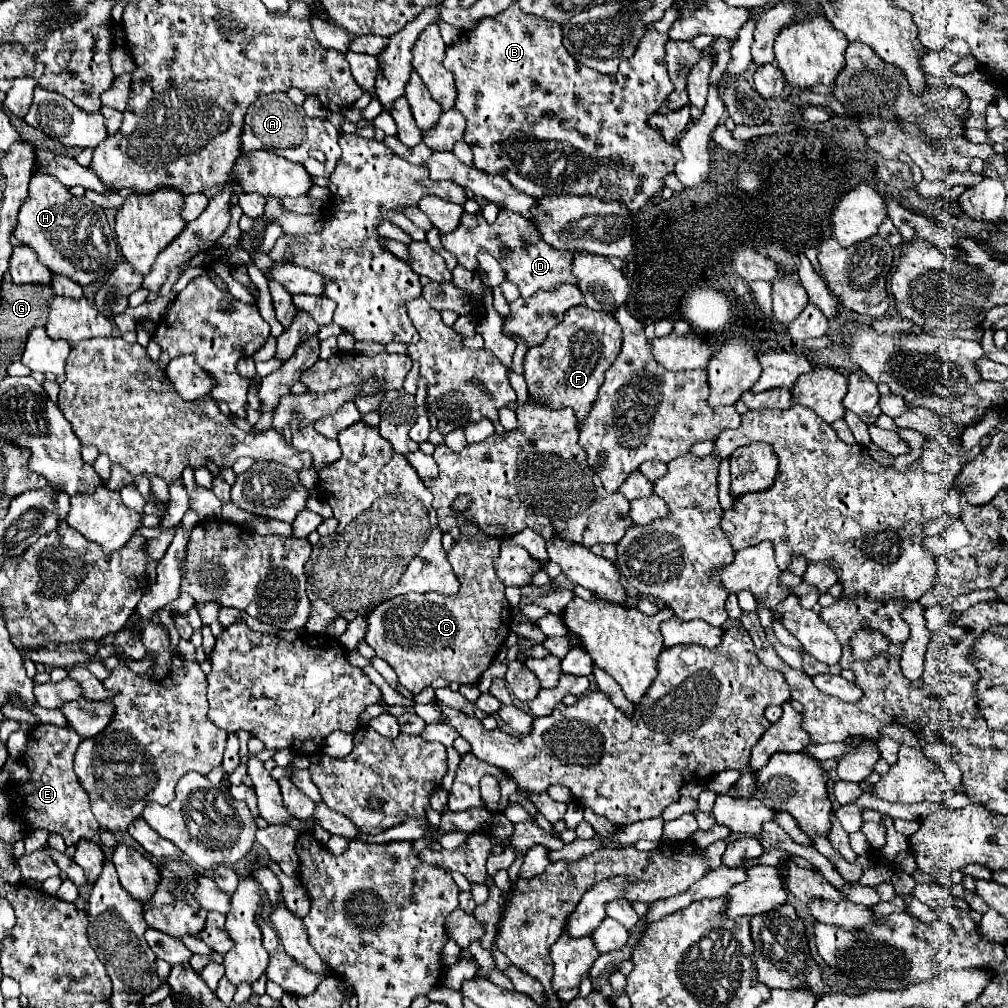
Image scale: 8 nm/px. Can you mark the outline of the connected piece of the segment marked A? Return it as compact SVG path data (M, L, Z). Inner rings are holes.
M268 94L262 98L244 120L244 134L242 134L242 154L250 154L254 150L270 150L286 160L302 164L310 176L330 178L336 162L340 160L340 146L338 146L340 130L334 128L328 120L308 118L302 106L296 106L286 94ZM310 150L320 150L326 154L326 162L318 162L310 156Z

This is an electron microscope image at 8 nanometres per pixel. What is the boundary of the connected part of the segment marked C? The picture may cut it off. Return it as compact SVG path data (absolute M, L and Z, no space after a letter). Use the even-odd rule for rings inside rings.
M462 522L460 524L462 538L454 542L448 550L448 562L456 570L460 590L452 596L424 592L424 594L408 594L396 596L392 600L382 602L368 614L368 632L366 644L374 648L376 656L386 660L398 674L400 684L414 694L420 694L426 686L430 686L436 678L446 678L448 682L456 684L478 684L482 672L492 664L496 652L506 642L512 626L510 604L504 596L504 584L494 572L494 560L500 552L500 540L484 534L476 522Z

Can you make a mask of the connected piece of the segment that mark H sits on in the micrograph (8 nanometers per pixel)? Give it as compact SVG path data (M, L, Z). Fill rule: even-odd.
M44 174L32 176L14 236L32 246L38 252L38 260L52 272L70 276L82 286L102 282L120 260L116 234L110 228L104 210L84 196L72 196L64 184Z

